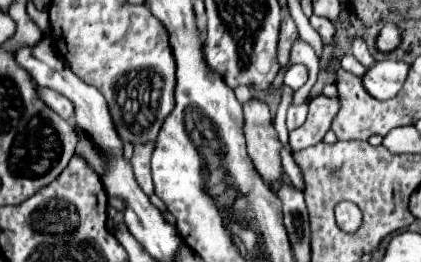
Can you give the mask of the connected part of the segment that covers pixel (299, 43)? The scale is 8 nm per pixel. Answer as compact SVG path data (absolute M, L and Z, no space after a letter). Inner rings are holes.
M300 36L292 42L292 50L290 50L290 62L288 62L288 66L292 66L292 64L306 64L308 68L312 68L312 46L306 42L306 40L302 40Z

